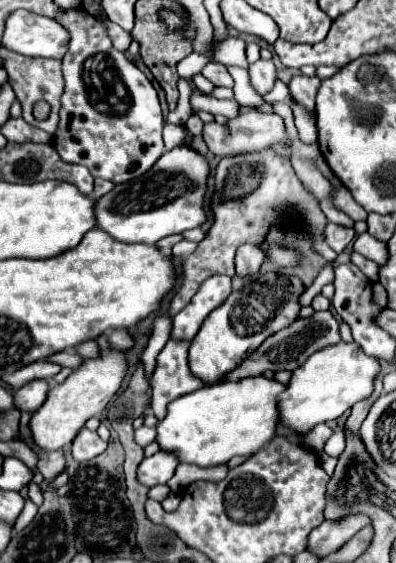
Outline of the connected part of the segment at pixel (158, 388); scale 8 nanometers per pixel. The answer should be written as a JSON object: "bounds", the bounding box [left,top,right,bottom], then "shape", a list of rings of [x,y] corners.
{"bounds":[151,340,205,420],"shape":[[[169,340],[157,356],[157,368],[151,376],[151,410],[157,420],[165,416],[169,402],[205,386],[205,382],[189,370],[187,350],[187,340]]]}

